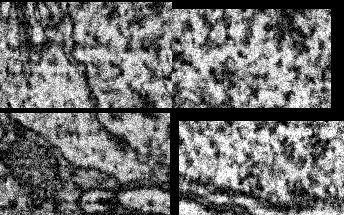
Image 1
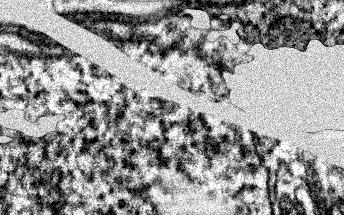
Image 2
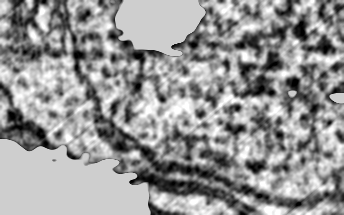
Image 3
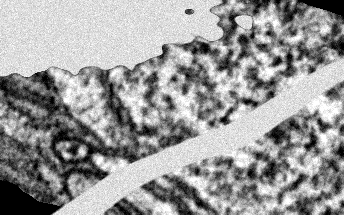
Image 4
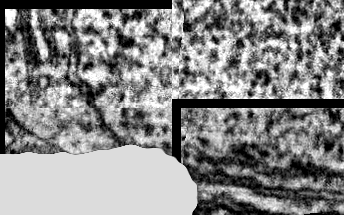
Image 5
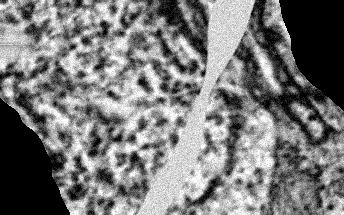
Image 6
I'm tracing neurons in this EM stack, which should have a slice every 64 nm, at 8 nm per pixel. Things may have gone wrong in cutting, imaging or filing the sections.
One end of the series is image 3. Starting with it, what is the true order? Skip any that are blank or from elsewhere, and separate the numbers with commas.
3, 4, 1, 5, 6, 2

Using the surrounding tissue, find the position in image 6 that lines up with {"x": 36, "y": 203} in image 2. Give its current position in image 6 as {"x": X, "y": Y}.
{"x": 33, "y": 25}

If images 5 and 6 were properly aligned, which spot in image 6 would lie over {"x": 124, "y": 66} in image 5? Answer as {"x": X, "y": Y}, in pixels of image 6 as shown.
{"x": 131, "y": 180}

